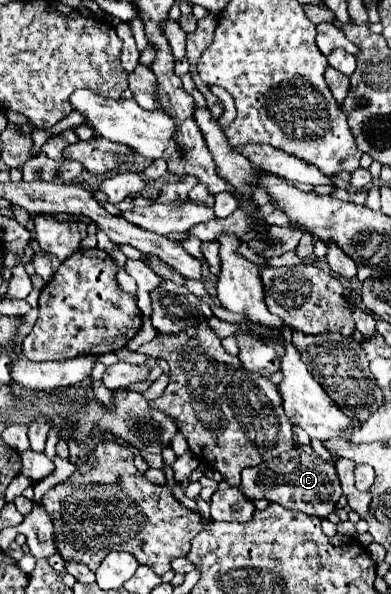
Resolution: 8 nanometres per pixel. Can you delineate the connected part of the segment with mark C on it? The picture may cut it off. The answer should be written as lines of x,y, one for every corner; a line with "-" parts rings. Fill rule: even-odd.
291,449
283,453
281,457
275,457
261,465
243,469
239,489
249,499
267,499
271,503
283,505
285,509
301,511
301,513
315,515
321,519
327,517
335,509
341,497
341,485
339,485
339,477
337,477
333,463
323,461
315,453
307,455
301,449

